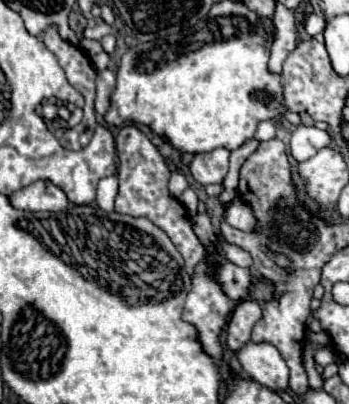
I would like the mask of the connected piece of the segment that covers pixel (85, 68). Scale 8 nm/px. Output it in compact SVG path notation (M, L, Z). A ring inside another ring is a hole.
M49 26L43 34L43 44L59 58L59 66L65 70L69 84L85 96L85 112L87 112L87 122L89 122L89 134L91 128L95 128L95 110L93 110L93 100L95 100L95 68L91 66L89 58L85 52L67 40L63 40L57 32L57 26Z

